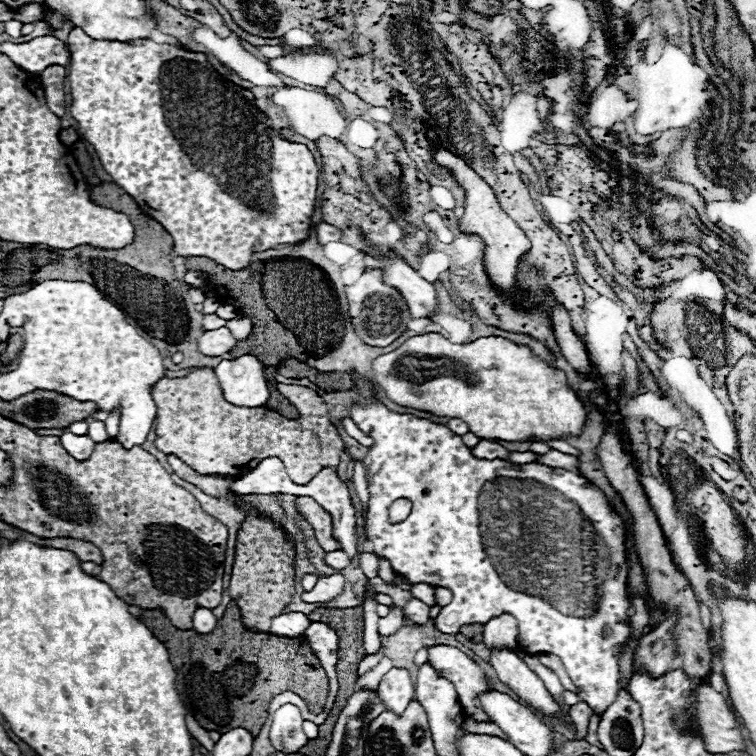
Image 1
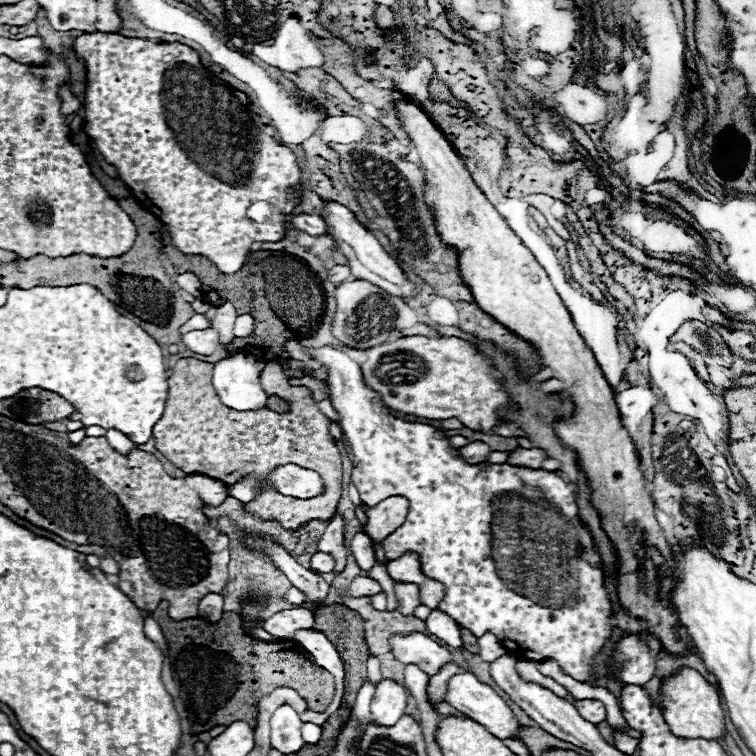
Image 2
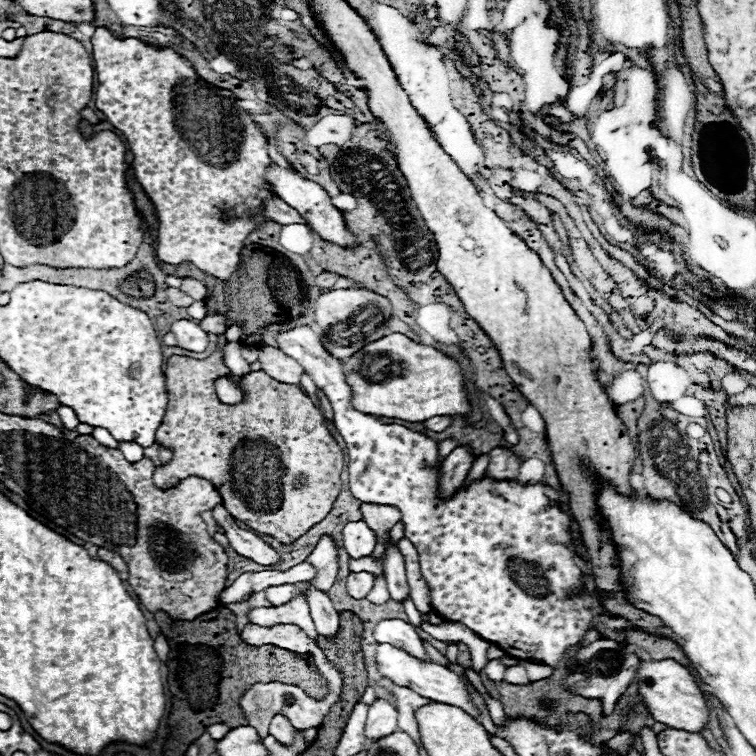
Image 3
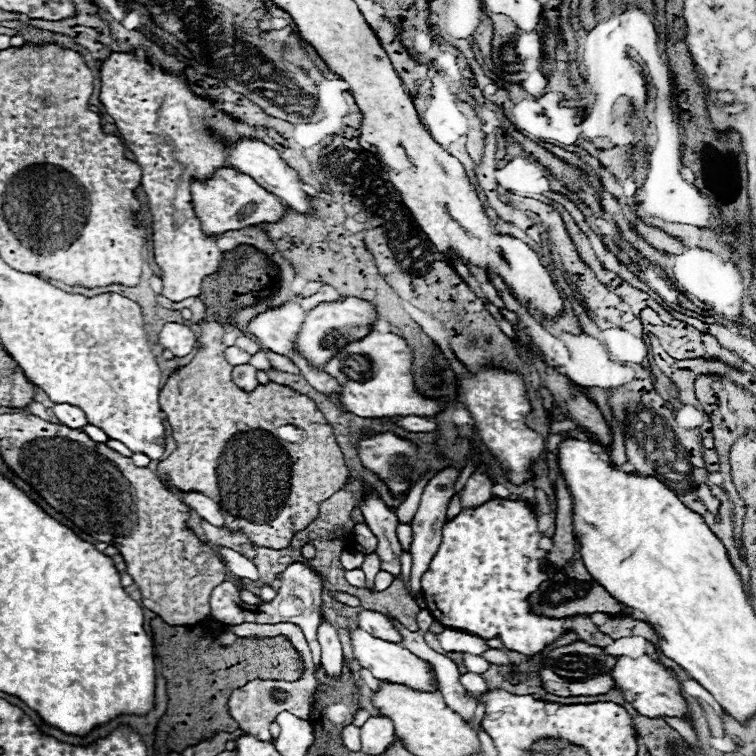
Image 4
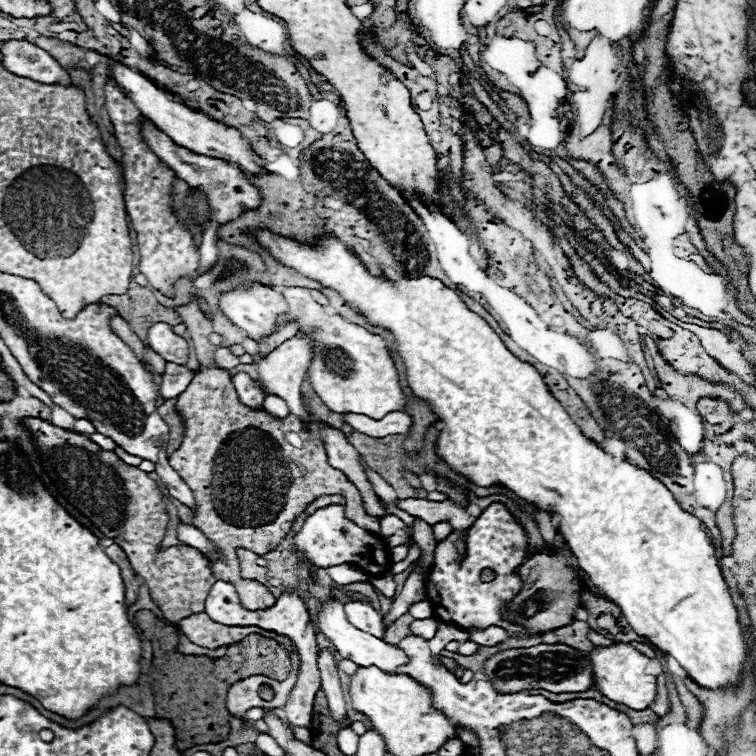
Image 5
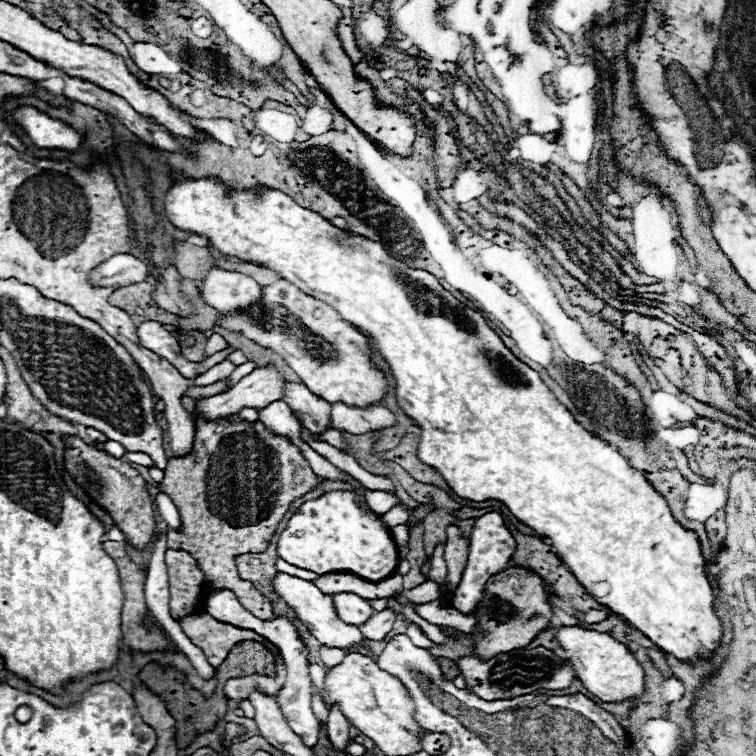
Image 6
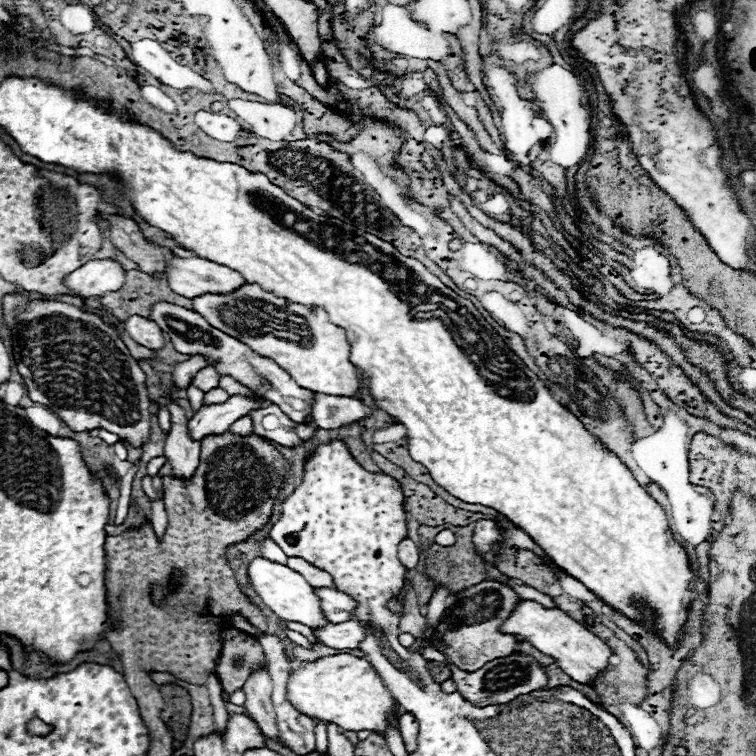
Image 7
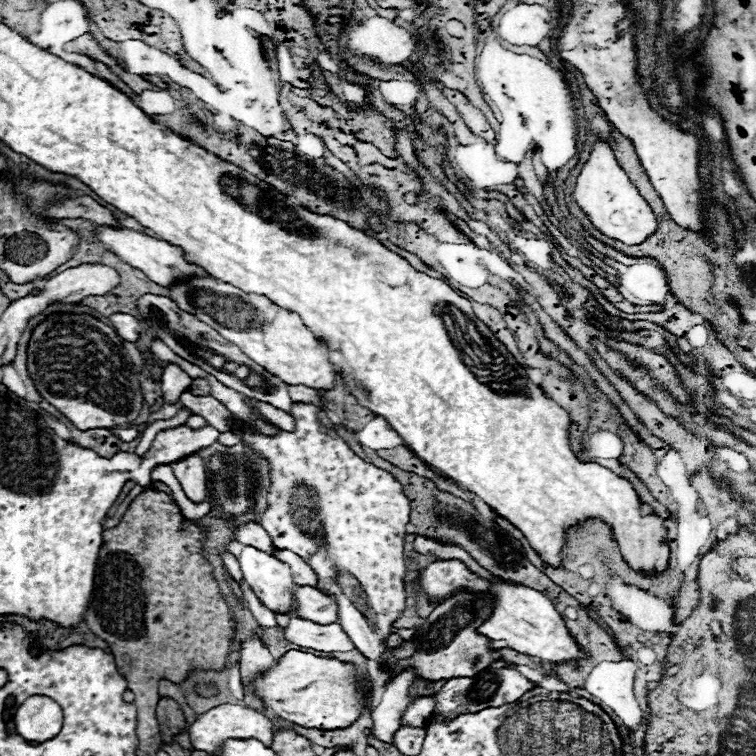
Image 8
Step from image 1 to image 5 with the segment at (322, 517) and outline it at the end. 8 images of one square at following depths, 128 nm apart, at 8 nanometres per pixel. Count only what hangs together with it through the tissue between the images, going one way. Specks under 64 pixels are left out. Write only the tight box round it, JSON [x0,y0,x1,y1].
[170,302,380,610]

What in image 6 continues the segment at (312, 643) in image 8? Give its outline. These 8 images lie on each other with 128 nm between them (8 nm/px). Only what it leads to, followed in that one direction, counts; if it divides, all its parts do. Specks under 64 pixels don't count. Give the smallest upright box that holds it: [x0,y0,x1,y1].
[358,610,396,640]

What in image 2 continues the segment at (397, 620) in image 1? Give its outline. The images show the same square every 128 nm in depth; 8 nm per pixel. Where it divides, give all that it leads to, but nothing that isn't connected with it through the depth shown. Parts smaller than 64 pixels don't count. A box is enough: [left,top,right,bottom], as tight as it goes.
[362,558,396,610]

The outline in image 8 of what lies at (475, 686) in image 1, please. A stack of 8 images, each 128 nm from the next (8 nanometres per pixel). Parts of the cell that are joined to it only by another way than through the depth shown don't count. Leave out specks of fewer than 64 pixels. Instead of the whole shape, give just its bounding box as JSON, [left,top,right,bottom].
[294,586,338,624]

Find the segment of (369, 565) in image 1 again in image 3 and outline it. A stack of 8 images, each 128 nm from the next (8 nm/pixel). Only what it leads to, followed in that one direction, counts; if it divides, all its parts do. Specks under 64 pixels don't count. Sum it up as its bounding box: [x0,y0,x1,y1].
[342,520,376,558]

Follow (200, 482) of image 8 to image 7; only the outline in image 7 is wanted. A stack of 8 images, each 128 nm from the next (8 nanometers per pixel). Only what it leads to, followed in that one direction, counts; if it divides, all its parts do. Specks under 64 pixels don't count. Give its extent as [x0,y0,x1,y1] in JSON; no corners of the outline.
[164,404,200,480]

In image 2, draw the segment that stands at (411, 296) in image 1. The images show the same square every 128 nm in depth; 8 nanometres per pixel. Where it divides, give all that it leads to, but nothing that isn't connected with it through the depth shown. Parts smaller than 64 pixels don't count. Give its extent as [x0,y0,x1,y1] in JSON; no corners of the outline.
[322,200,414,298]

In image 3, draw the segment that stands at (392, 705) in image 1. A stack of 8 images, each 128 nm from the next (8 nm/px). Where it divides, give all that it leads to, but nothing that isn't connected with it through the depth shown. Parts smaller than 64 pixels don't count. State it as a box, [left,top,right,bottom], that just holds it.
[364,700,398,740]

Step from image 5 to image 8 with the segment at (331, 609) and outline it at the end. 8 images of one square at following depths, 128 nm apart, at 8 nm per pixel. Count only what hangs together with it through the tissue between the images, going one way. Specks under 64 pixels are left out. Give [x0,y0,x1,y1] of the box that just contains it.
[236,546,296,614]

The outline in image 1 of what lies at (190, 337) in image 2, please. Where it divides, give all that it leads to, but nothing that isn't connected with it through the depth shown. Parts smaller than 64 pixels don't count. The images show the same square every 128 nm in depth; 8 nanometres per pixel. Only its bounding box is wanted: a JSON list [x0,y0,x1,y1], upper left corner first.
[198,326,236,356]

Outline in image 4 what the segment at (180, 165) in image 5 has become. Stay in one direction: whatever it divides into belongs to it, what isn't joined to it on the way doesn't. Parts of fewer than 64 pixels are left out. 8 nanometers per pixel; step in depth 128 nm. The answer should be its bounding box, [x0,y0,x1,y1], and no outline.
[190,168,286,236]

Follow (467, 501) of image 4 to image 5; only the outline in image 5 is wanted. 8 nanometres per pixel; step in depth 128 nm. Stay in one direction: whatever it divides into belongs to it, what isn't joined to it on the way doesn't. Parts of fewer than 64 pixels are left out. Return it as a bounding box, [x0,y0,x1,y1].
[396,498,474,530]

